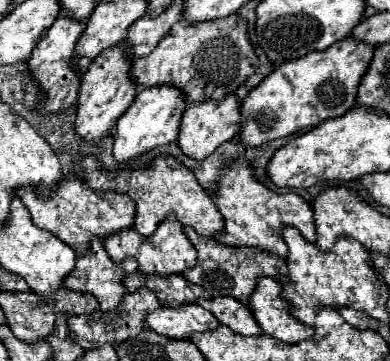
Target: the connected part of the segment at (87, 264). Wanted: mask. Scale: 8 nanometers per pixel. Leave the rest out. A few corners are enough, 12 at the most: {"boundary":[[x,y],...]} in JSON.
{"boundary":[[104,244],[76,260],[64,286],[116,310],[126,294],[126,268]]}

